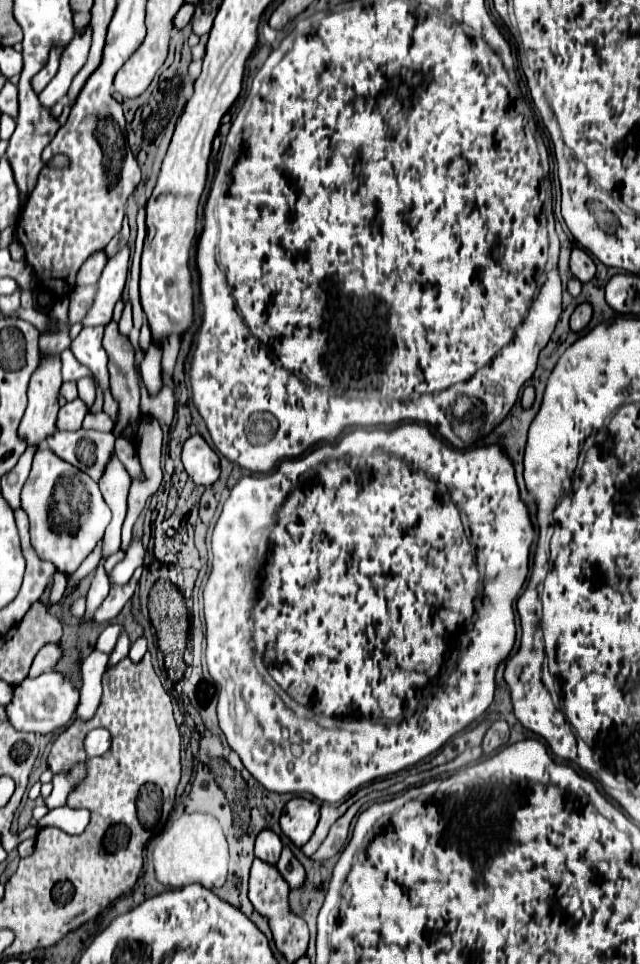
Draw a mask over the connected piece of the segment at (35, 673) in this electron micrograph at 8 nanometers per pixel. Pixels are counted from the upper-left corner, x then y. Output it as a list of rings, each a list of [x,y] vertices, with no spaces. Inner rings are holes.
[[[47,643],[47,645],[43,645],[43,647],[37,651],[35,659],[33,659],[33,665],[31,665],[29,675],[31,675],[31,677],[39,677],[43,671],[55,669],[55,665],[61,661],[61,657],[63,657],[63,647],[61,647],[61,643]]]

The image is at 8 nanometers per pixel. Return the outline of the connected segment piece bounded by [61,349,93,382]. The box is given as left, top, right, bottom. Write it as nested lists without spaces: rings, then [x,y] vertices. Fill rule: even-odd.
[[[65,349],[61,353],[61,373],[64,382],[78,381],[82,377],[93,377],[93,373],[89,373],[89,369],[85,369],[73,355],[69,349]]]

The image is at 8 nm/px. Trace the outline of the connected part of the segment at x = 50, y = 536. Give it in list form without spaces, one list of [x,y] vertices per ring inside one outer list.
[[[41,445],[33,457],[33,467],[21,493],[21,507],[29,517],[31,545],[35,553],[43,561],[51,561],[55,569],[65,575],[79,569],[111,521],[111,511],[97,485],[89,481],[89,475],[53,455],[47,445]]]

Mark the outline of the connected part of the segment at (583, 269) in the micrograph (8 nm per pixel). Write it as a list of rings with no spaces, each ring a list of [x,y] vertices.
[[[573,247],[569,267],[571,267],[571,273],[581,283],[587,283],[587,281],[591,281],[595,277],[595,261],[593,261],[593,257],[587,251],[579,249],[579,247]]]

